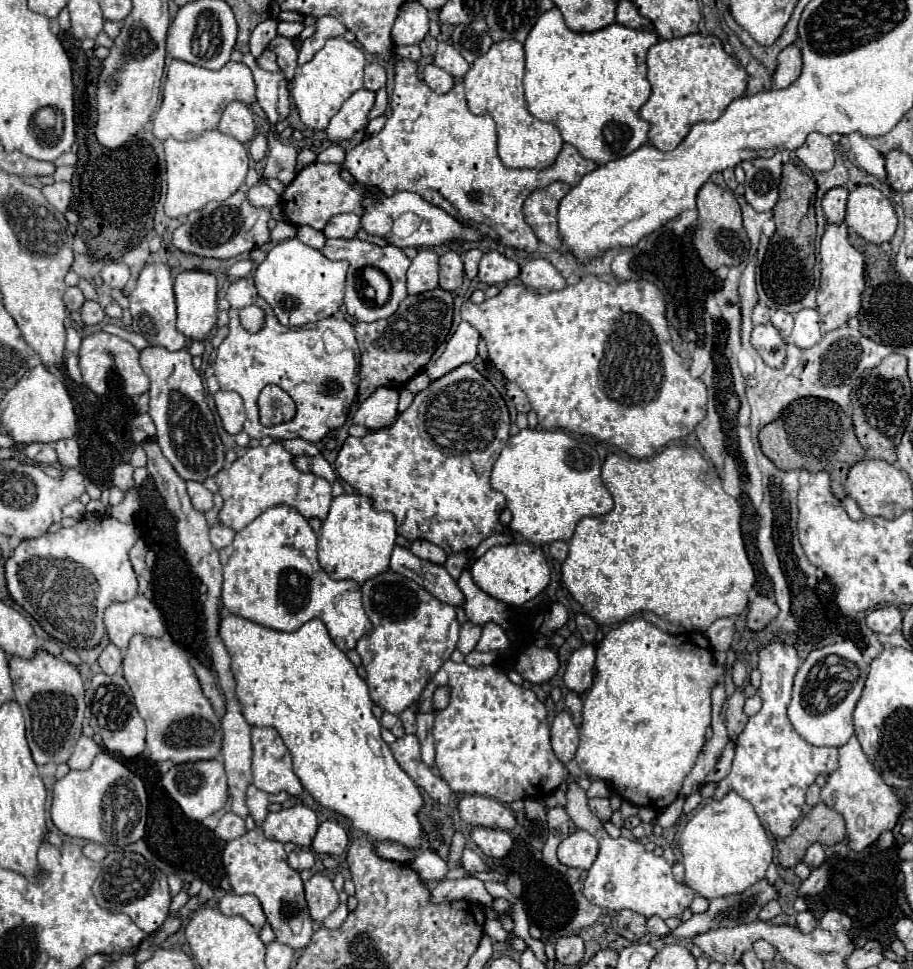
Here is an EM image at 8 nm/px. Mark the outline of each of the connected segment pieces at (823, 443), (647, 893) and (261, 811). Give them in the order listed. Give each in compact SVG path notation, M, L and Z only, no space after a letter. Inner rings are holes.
M803 398L801 402L789 404L781 412L779 418L769 422L759 432L759 444L763 454L779 468L779 470L799 470L805 468L809 472L833 472L833 492L839 500L843 500L845 494L845 480L847 472L853 464L861 462L865 458L865 450L861 448L855 432L851 416L845 414L837 404L829 400L809 400ZM837 476L837 478L835 478Z
M569 780L567 784L569 784L569 790L567 790L565 810L567 810L569 818L573 820L573 824L579 830L585 830L599 840L597 860L587 870L587 878L583 882L583 894L587 896L587 900L601 906L601 908L607 908L607 910L625 910L627 908L627 910L633 910L645 918L661 916L665 920L669 916L681 916L683 910L691 904L695 892L689 886L679 884L673 878L671 866L661 856L647 852L639 840L611 838L605 832L603 824L589 812L585 790L581 790L573 780ZM607 882L613 884L611 892L605 890Z
M253 784L247 788L247 806L249 806L249 814L253 816L253 820L261 826L265 816L267 816L267 806L273 804L273 802L287 802L289 800L289 794L287 792L279 792L279 794L267 794L267 792L261 792L259 788L255 788Z

